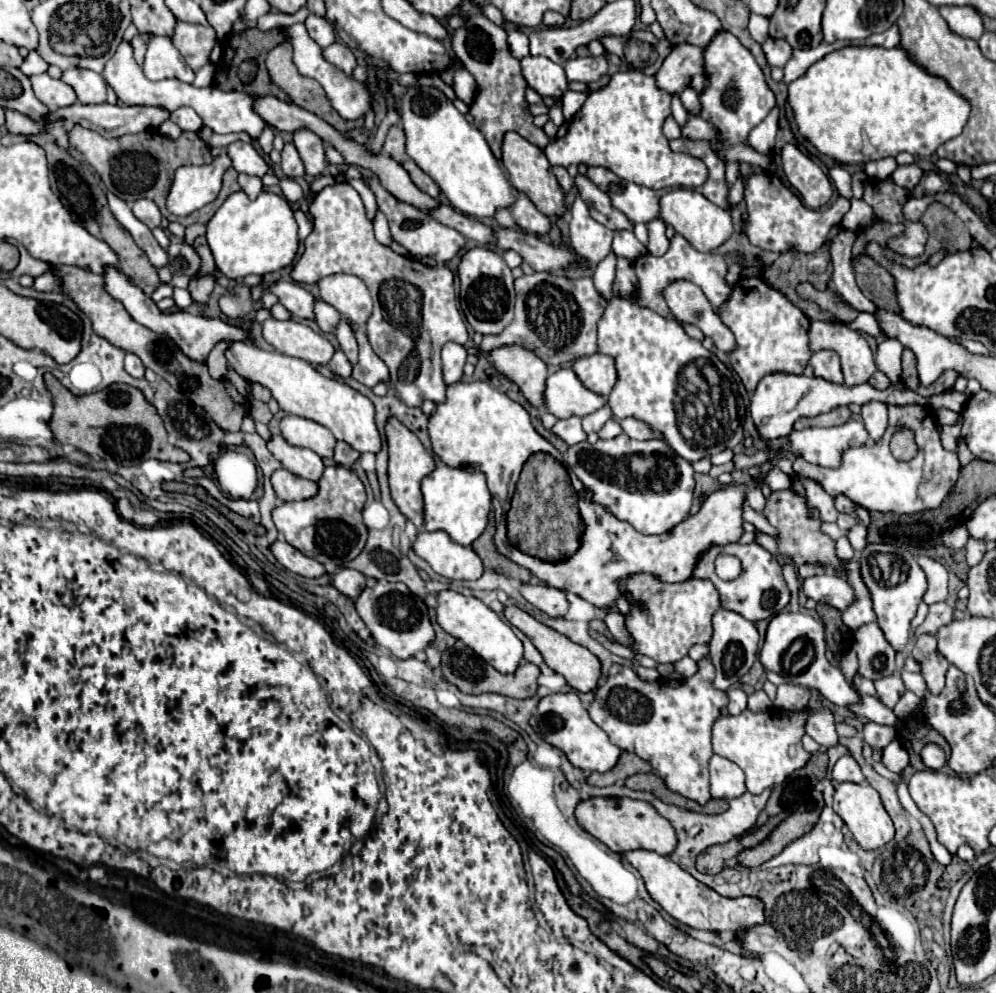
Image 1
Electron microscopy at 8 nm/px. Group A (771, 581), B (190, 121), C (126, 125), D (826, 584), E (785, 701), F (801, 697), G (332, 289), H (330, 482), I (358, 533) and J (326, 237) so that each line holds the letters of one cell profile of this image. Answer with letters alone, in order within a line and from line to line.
A
B
C
D
E F
G
H I
J

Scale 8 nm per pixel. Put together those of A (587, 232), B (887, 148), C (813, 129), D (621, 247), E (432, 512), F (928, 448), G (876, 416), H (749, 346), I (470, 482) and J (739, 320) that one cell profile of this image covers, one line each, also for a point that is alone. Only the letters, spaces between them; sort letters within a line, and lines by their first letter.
A
B C
D
E I
F
G
H J

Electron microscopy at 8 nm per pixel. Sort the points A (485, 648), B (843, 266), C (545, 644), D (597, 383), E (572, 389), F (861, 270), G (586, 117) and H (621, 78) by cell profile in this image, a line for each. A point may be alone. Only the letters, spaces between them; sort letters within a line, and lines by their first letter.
A
B
C
D
E
F
G H

